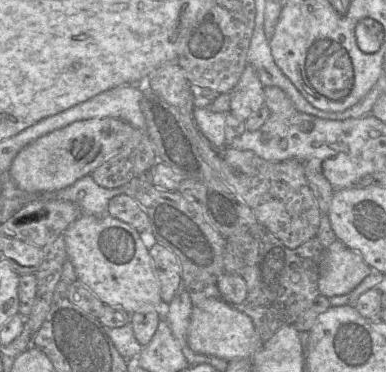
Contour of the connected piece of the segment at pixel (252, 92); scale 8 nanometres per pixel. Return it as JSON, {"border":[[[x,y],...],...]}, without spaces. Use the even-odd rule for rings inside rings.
{"border":[[[247,63],[240,79],[231,93],[230,113],[245,121],[265,105],[264,87],[256,70]]]}

